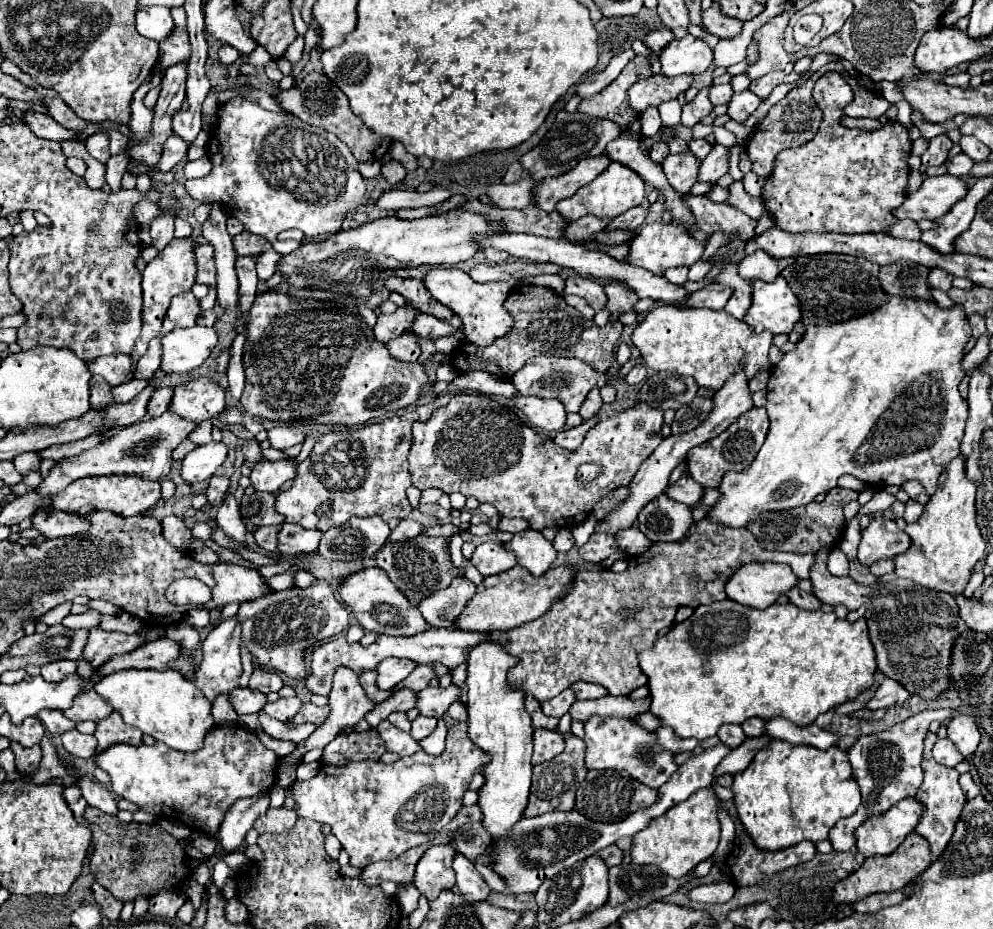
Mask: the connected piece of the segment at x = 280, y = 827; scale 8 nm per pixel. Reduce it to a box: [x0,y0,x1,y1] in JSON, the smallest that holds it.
[253,807,295,833]

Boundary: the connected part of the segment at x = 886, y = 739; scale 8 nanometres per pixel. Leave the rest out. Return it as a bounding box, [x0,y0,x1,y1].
[829,709,953,851]

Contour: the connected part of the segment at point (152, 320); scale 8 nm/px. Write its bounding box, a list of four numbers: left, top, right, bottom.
[133,239,195,365]

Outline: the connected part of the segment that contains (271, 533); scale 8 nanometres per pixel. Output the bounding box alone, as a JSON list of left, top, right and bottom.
[255,527,279,553]

